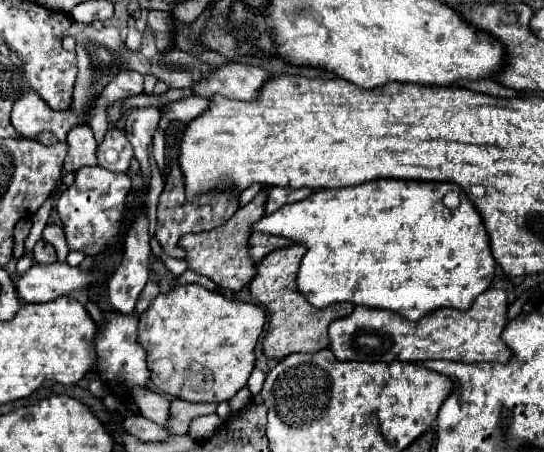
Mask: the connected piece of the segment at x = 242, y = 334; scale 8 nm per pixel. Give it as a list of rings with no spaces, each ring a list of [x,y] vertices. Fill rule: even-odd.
[[[200,284],[176,286],[170,294],[158,294],[150,308],[140,316],[138,342],[146,350],[148,370],[152,388],[160,394],[188,400],[188,402],[226,402],[240,388],[246,386],[254,364],[256,364],[256,344],[264,330],[266,312],[252,304],[240,300],[228,300],[218,292],[206,290]]]

